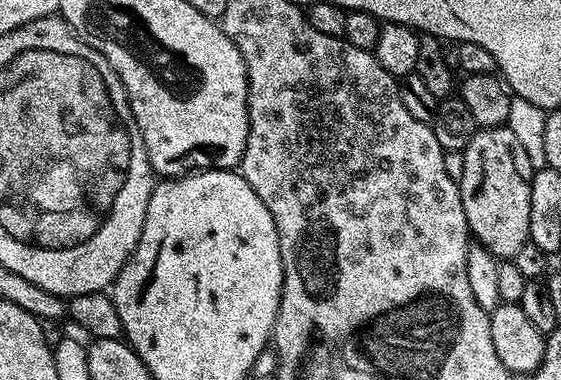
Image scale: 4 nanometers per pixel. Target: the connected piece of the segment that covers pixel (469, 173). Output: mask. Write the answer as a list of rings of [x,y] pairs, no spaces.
[[[507,125],[479,128],[463,153],[463,176],[458,182],[471,238],[479,246],[485,247],[497,261],[511,261],[518,249],[522,249],[522,245],[528,242],[530,233],[530,185],[534,170],[530,159],[514,131]]]

